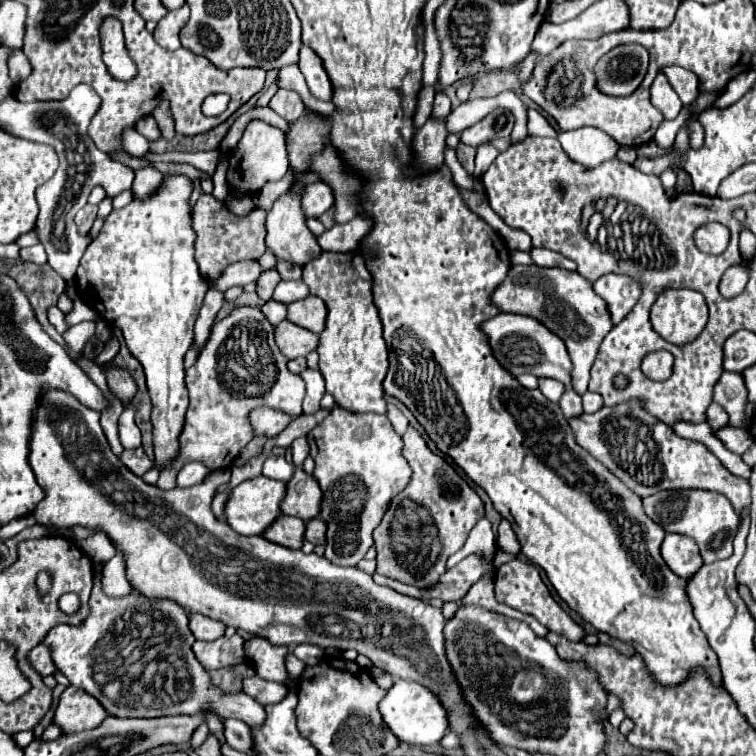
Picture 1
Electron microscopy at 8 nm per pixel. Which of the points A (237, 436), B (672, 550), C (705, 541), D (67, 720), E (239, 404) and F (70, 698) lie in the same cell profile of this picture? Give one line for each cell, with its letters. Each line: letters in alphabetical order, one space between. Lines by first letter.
A E
B
C
D F

